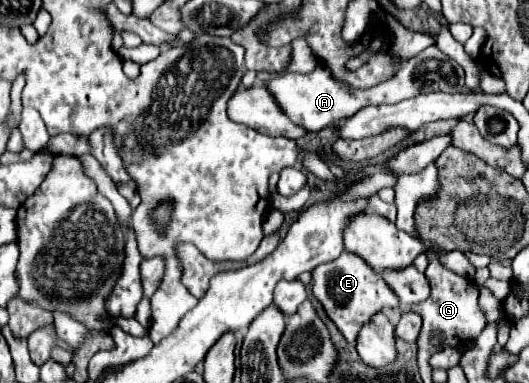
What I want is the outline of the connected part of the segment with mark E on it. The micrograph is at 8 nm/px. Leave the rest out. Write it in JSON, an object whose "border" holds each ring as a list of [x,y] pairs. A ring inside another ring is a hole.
{"border":[[[345,250],[345,252],[341,252],[339,258],[327,262],[327,264],[319,264],[319,268],[315,268],[311,272],[311,276],[313,276],[313,280],[311,280],[313,296],[323,306],[327,316],[335,322],[335,326],[339,328],[339,332],[345,336],[345,340],[349,344],[355,344],[357,332],[375,312],[379,312],[385,306],[389,306],[389,308],[399,306],[397,296],[385,284],[381,274],[377,274],[371,266],[367,266],[363,262],[361,256],[355,256],[353,252]]]}

